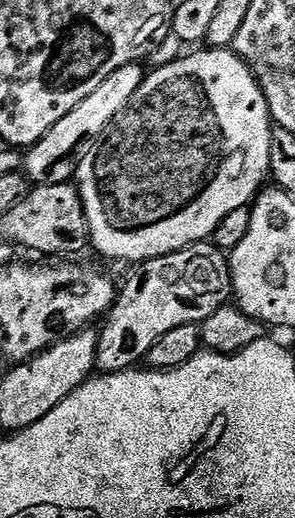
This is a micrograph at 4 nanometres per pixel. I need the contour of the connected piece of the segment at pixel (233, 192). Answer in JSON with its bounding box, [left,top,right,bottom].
[75,49,274,265]

